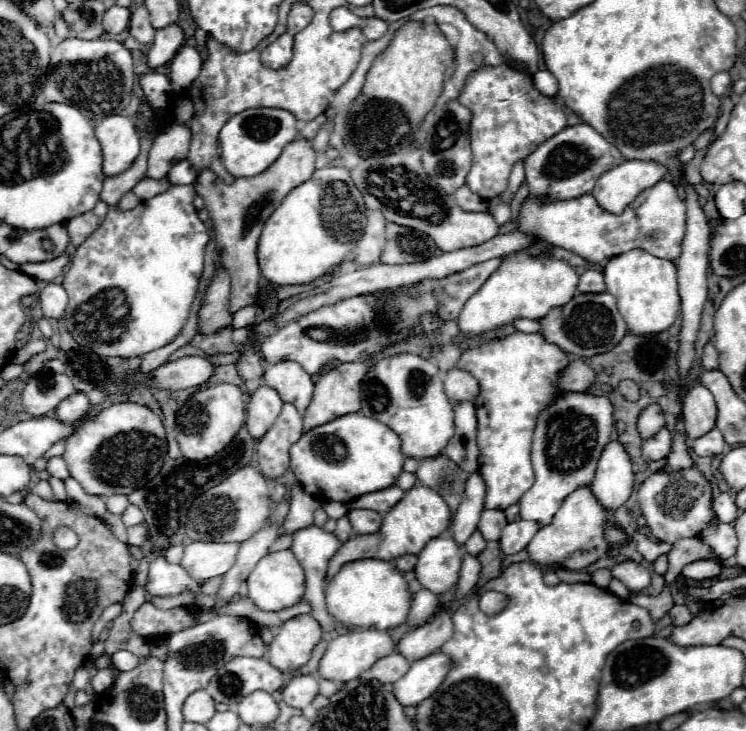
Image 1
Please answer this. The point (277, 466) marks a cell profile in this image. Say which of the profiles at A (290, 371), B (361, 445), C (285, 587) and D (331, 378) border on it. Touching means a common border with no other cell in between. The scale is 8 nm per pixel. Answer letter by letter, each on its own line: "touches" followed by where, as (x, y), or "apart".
A: touches (294, 406)
B: touches (288, 452)
C: apart
D: touches (301, 424)

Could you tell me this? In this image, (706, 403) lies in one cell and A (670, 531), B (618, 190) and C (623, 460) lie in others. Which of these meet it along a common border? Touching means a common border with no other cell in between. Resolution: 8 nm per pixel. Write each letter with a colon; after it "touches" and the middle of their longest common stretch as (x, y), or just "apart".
A: touches (684, 427)
B: apart
C: apart

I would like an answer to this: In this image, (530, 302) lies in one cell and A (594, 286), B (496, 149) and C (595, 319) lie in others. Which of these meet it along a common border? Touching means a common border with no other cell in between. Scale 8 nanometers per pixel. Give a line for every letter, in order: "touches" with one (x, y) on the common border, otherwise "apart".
A: touches (578, 282)
B: apart
C: touches (558, 306)

